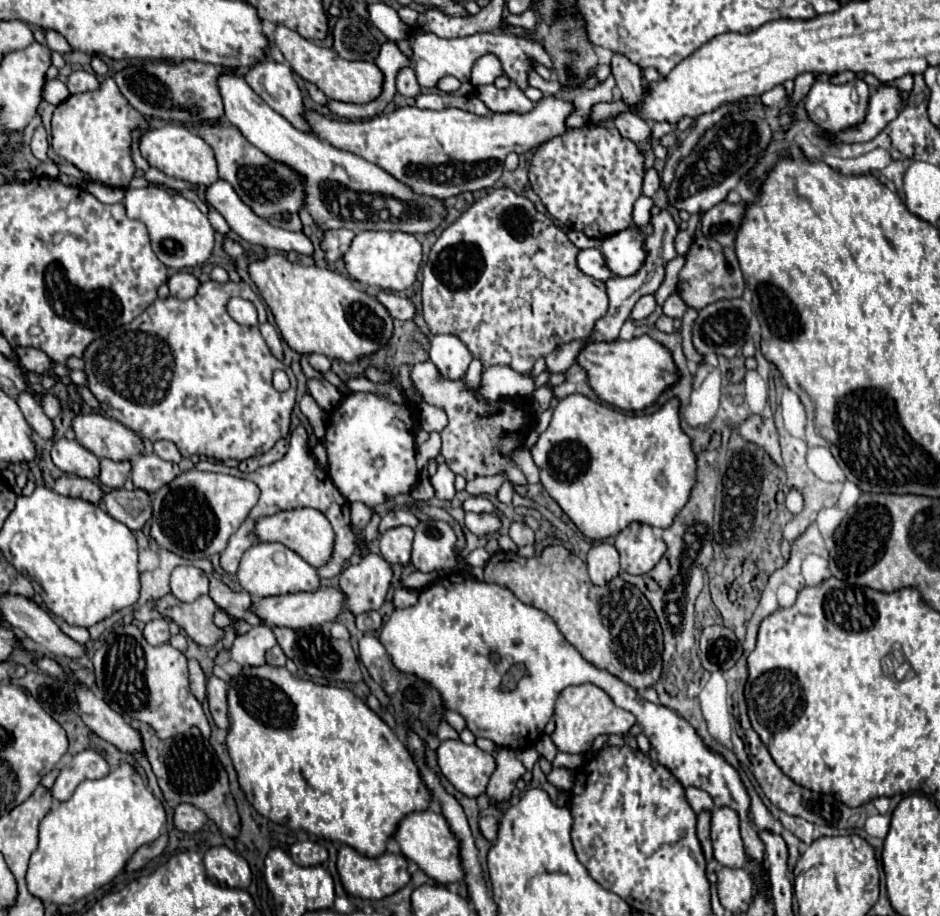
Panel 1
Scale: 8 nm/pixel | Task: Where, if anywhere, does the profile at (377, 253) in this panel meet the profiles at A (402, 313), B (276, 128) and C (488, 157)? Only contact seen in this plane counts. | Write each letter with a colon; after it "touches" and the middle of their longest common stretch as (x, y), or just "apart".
A: touches (387, 290)
B: touches (387, 230)
C: apart

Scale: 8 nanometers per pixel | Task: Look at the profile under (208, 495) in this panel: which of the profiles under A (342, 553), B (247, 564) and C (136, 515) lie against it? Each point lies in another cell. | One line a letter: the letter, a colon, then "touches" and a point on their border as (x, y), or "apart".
A: touches (249, 510)
B: apart
C: touches (151, 511)

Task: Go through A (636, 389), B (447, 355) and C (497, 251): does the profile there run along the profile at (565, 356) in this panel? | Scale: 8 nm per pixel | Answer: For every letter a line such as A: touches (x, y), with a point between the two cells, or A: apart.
A: touches (579, 352)
B: apart
C: touches (564, 343)

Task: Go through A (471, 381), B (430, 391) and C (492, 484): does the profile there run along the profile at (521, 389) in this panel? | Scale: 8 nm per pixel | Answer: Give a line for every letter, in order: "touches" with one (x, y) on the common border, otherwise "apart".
A: touches (480, 380)
B: touches (498, 399)
C: apart

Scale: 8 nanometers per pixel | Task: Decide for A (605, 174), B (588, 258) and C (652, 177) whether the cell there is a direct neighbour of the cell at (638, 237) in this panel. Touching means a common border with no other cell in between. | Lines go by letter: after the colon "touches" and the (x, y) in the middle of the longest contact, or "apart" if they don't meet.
A: touches (617, 231)
B: touches (606, 261)
C: apart

